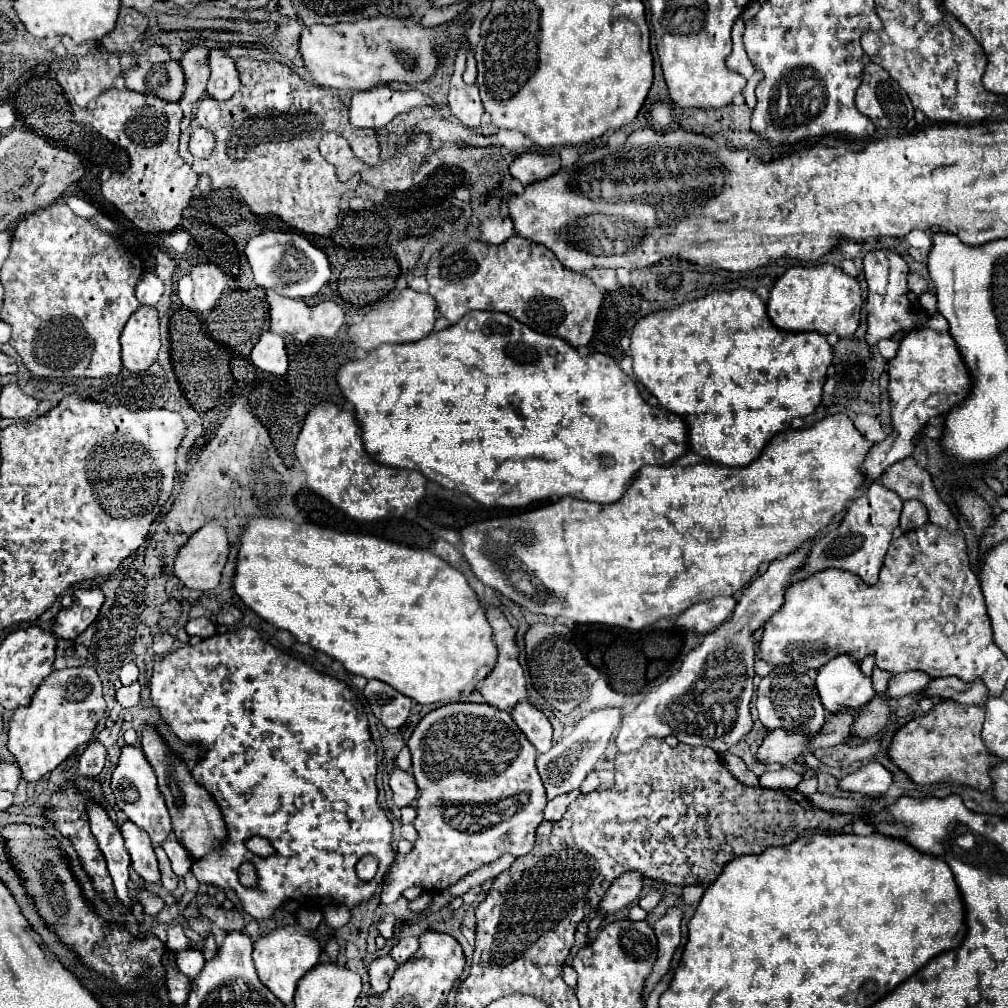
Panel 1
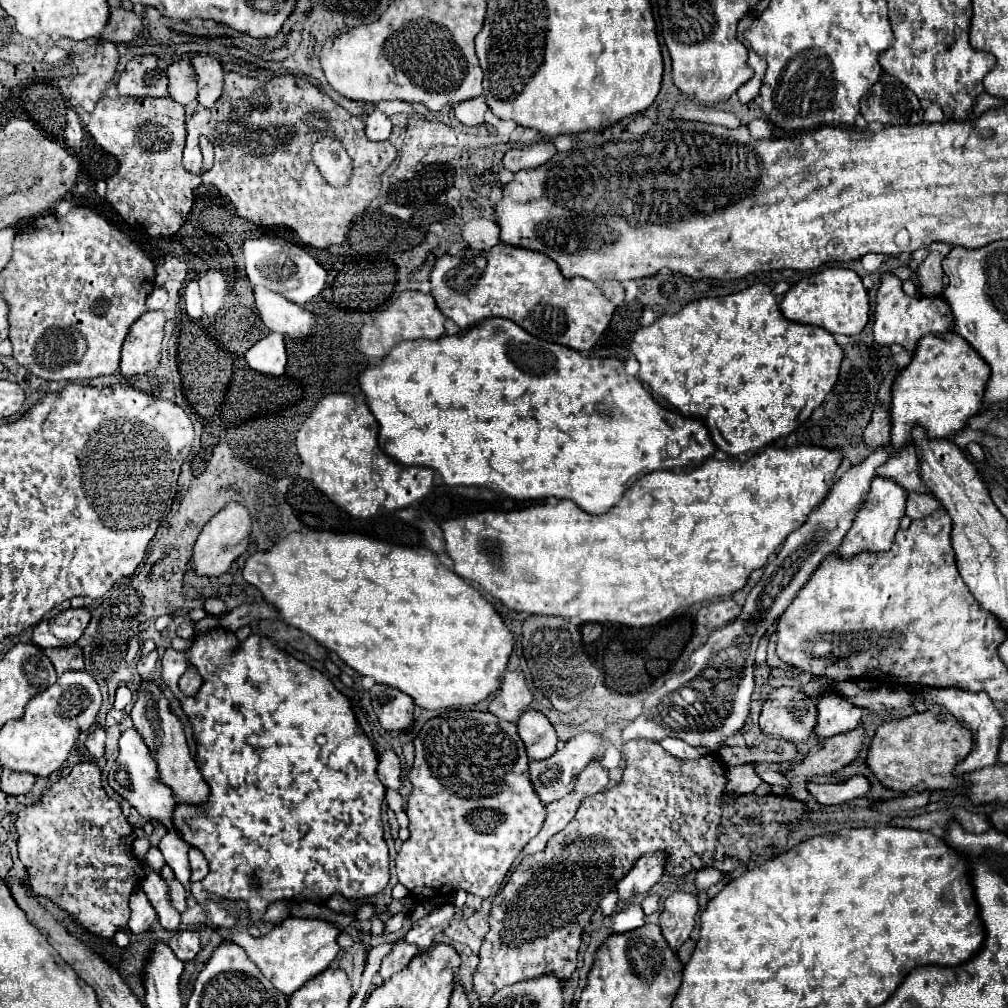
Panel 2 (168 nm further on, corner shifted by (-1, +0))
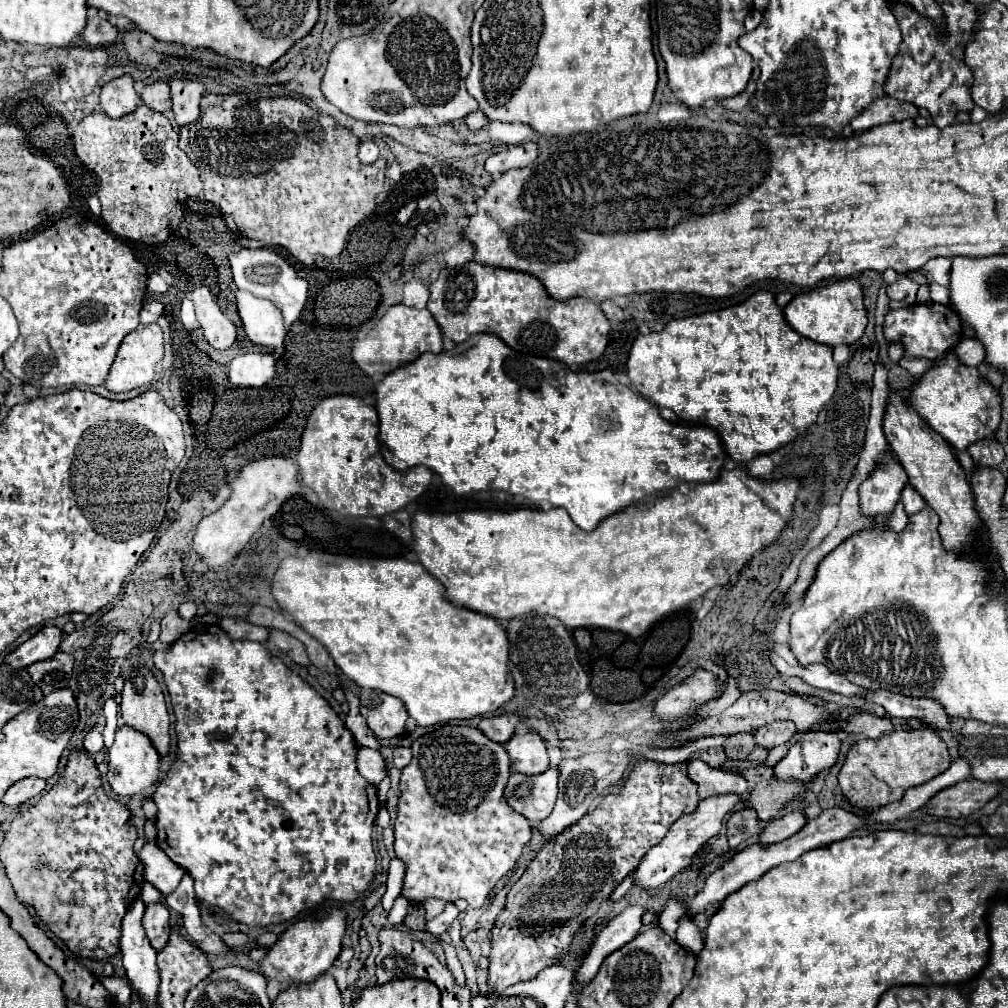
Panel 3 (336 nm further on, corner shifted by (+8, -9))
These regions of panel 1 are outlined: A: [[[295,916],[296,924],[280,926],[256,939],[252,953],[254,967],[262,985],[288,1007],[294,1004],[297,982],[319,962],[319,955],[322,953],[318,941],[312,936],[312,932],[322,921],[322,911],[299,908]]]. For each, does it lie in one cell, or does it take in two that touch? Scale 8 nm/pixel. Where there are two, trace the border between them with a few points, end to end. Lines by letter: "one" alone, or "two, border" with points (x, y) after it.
A: one

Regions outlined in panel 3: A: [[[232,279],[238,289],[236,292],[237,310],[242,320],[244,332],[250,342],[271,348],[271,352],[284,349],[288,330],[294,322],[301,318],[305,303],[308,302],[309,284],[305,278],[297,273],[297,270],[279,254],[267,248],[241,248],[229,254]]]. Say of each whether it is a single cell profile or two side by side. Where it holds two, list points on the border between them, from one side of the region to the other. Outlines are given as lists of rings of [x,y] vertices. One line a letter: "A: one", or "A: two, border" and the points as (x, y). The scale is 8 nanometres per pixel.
A: two, border (238, 290), (245, 289), (258, 297), (268, 299), (280, 311), (283, 323), (288, 328)

